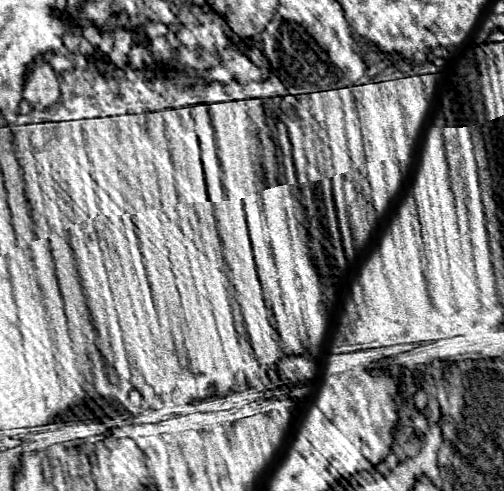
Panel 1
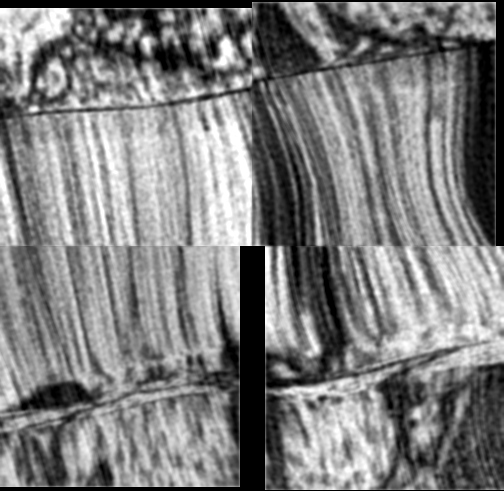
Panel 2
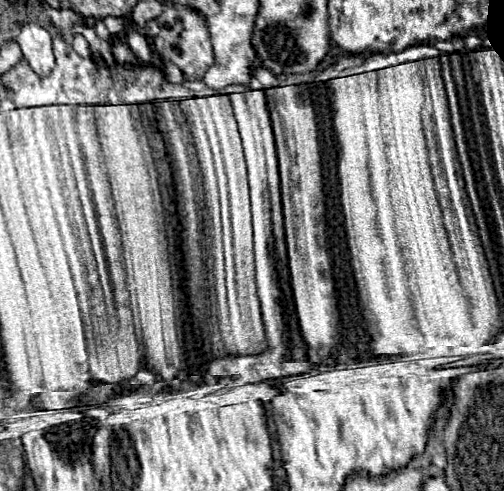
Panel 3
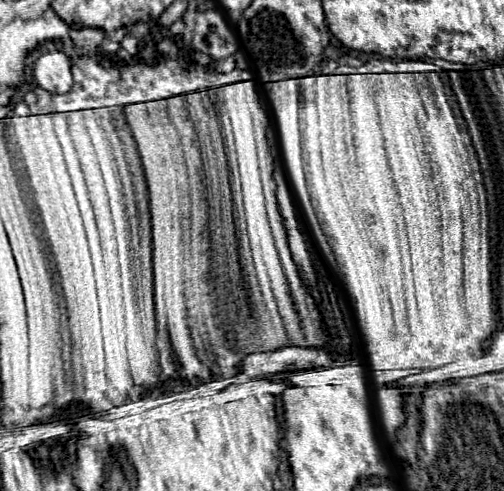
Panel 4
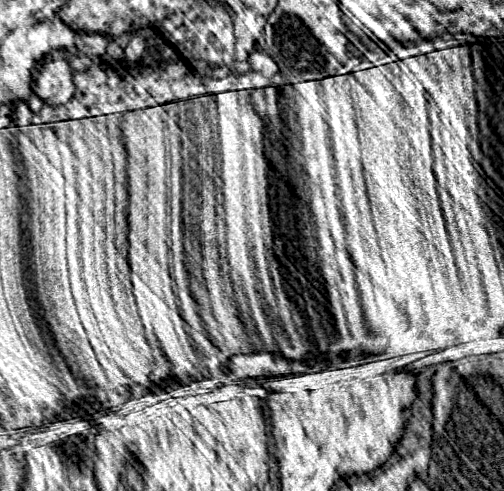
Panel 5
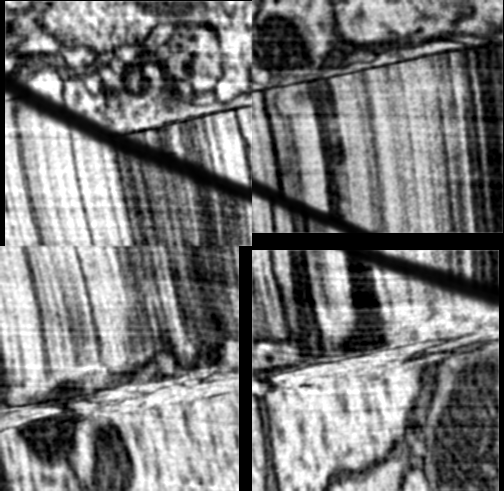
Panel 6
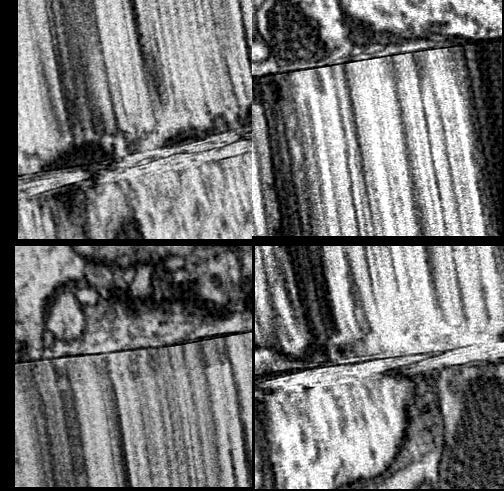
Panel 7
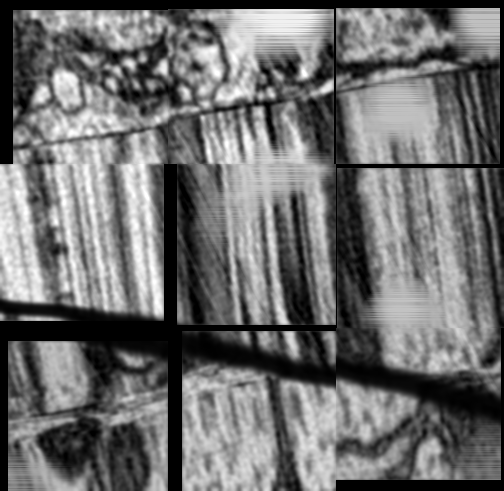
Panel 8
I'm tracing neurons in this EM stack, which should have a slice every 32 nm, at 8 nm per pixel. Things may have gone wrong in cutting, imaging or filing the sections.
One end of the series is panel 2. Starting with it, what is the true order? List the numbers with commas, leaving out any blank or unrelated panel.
2, 1, 7, 5, 4, 6, 3, 8

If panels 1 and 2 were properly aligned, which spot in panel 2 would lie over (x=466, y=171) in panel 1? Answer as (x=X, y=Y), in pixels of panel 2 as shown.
(x=454, y=208)

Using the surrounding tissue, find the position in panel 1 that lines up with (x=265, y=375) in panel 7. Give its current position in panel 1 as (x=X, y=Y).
(x=300, y=382)

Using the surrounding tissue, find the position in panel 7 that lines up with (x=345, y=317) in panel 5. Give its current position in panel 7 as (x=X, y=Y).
(x=342, y=309)

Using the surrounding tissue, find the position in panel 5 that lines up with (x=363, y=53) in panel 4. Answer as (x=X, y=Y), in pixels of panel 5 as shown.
(x=382, y=45)

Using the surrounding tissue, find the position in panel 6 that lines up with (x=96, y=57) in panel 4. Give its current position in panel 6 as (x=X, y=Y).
(x=87, y=79)

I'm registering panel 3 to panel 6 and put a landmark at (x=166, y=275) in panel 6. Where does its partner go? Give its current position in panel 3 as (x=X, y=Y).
(x=157, y=309)

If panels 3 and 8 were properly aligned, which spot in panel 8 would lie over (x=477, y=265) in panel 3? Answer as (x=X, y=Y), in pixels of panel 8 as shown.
(x=485, y=283)

